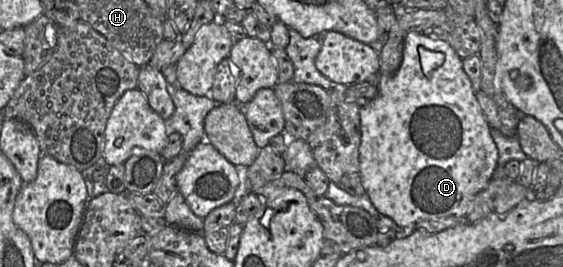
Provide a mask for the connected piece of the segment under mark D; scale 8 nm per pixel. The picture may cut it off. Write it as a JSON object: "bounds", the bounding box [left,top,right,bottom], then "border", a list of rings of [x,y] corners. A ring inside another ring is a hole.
{"bounds":[359,32,498,227],"border":[[[409,32],[404,39],[403,59],[399,69],[392,75],[378,76],[377,96],[364,107],[360,107],[359,174],[362,185],[374,207],[400,227],[407,227],[422,220],[441,219],[449,216],[465,218],[472,209],[476,195],[488,186],[498,166],[498,150],[491,137],[490,126],[478,104],[471,82],[463,70],[462,61],[463,59],[445,40],[433,40],[419,33]]]}

